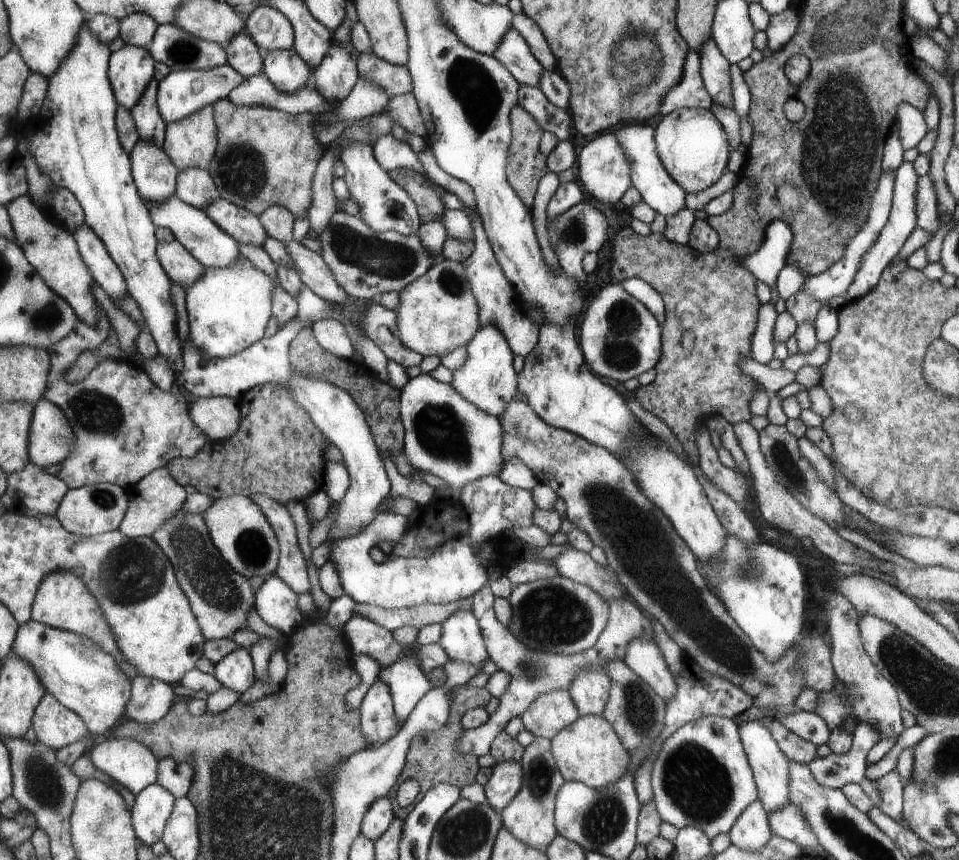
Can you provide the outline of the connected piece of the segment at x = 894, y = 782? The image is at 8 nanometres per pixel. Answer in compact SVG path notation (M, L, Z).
M898 769L887 772L883 777L875 780L880 792L879 809L898 821L902 826L910 829L902 818L903 784Z

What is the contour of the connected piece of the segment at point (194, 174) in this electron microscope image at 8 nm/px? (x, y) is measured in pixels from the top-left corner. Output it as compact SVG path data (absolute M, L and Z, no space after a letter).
M188 167L179 171L178 187L174 194L190 206L204 210L222 194L216 188L213 176L208 169Z

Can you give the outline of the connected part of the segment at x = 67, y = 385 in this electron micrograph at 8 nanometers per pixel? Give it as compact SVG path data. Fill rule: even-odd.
M100 307L99 312L101 313L100 321L96 326L80 319L75 331L48 348L52 354L53 367L45 398L60 405L67 412L75 428L74 441L77 442L75 450L62 463L63 468L58 476L62 477L71 489L79 489L94 483L114 483L129 490L152 471L166 467L172 459L190 458L198 454L209 436L206 436L205 432L191 419L188 403L181 392L174 395L170 391L164 391L143 368L137 367L131 360L107 360L82 383L68 382L67 372L83 355L83 352L97 349L111 337L114 329L113 322L104 307Z

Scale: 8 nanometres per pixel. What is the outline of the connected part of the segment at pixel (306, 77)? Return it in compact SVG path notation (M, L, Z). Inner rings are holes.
M293 48L264 52L264 60L263 73L284 93L294 95L313 82L311 68Z

